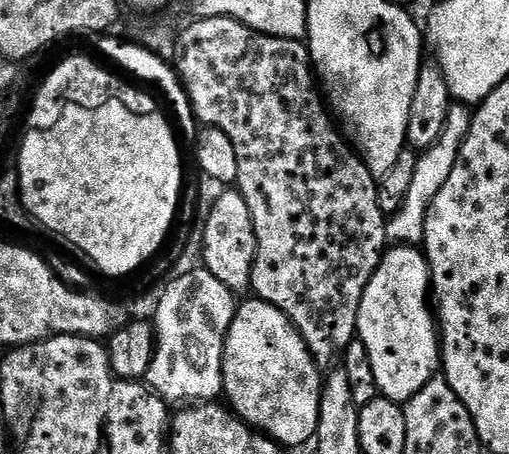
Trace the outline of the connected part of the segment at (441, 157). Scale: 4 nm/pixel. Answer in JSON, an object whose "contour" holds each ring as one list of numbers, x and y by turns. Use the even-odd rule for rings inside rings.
{"contour":[[461,103,451,104,450,114,446,117,446,126,435,145,430,146,417,158,415,174,412,177,411,186,408,187,407,197,398,210,387,220,386,240,394,245,417,246,424,235,424,223,426,212,432,203,432,199,444,187,448,175,452,175,452,167,458,158,458,152,466,132,470,129,472,113,467,106]]}

